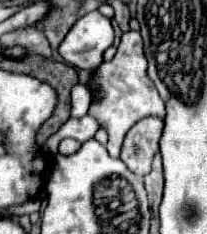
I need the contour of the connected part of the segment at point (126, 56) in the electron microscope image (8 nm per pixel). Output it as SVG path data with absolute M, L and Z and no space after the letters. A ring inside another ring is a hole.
M126 32L120 40L118 52L110 62L102 62L102 68L98 68L96 72L96 82L102 88L102 100L90 106L90 116L94 116L102 128L108 130L108 154L118 158L120 154L120 146L122 140L126 136L126 132L142 118L146 116L166 116L164 110L164 102L160 100L160 94L156 90L156 86L148 80L146 76L146 56L142 50L142 36L140 32Z

